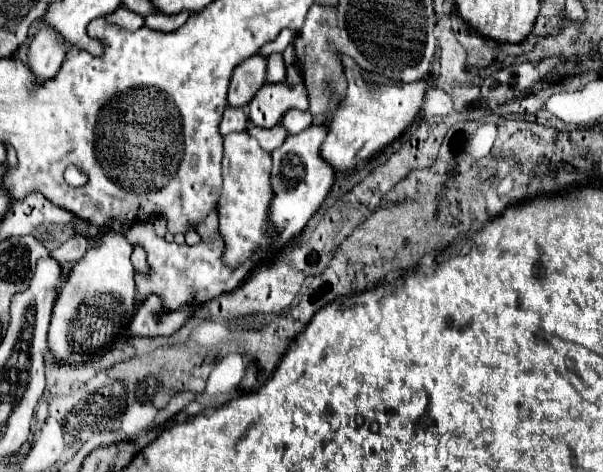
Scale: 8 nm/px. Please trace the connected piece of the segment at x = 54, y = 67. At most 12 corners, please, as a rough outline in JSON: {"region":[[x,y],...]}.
{"region":[[47,25],[33,37],[29,69],[51,79],[69,47]]}

